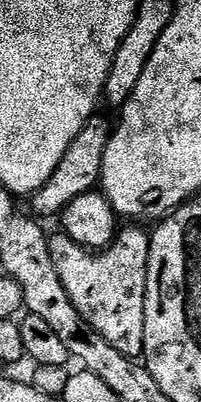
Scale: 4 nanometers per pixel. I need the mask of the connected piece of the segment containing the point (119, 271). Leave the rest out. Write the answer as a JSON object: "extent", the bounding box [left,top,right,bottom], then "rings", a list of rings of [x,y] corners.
{"extent":[50,225,150,360],"rings":[[[128,225],[128,228],[117,230],[116,238],[108,247],[103,250],[88,250],[80,244],[76,244],[70,236],[63,233],[57,233],[51,236],[50,246],[52,249],[52,260],[54,261],[54,269],[58,269],[58,277],[62,277],[62,285],[66,289],[66,293],[70,297],[70,301],[74,305],[74,309],[78,309],[78,313],[84,319],[85,324],[93,327],[98,333],[102,333],[102,337],[106,341],[110,341],[110,345],[114,345],[114,349],[118,349],[118,353],[122,353],[126,357],[139,360],[144,353],[144,338],[146,337],[146,313],[144,312],[144,302],[146,301],[146,277],[148,276],[148,254],[150,253],[150,235],[146,230],[143,231],[143,226]]]}

